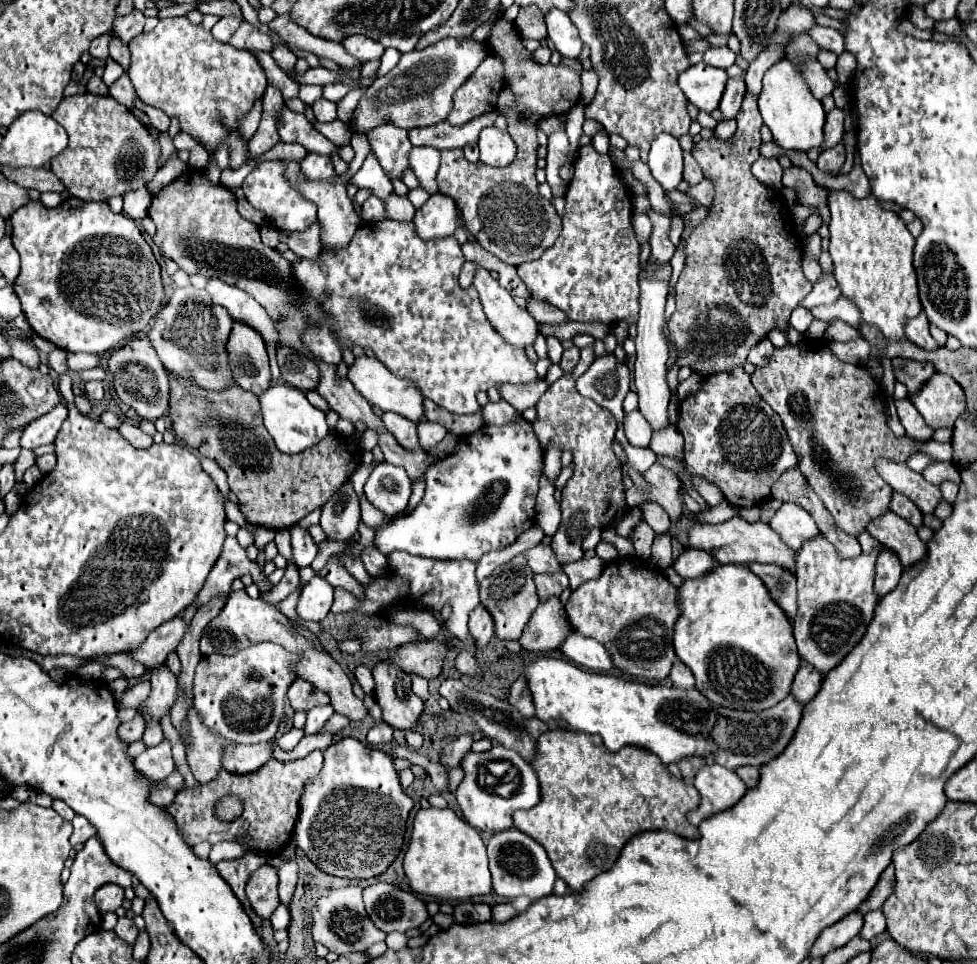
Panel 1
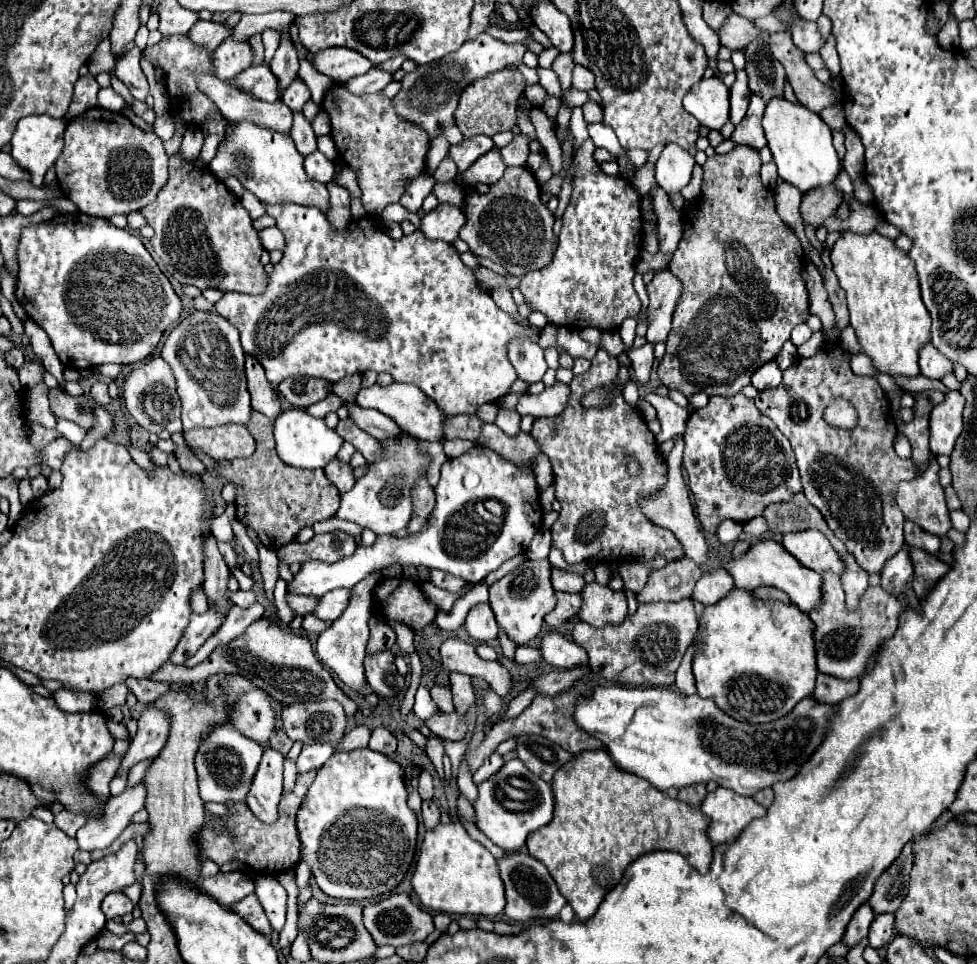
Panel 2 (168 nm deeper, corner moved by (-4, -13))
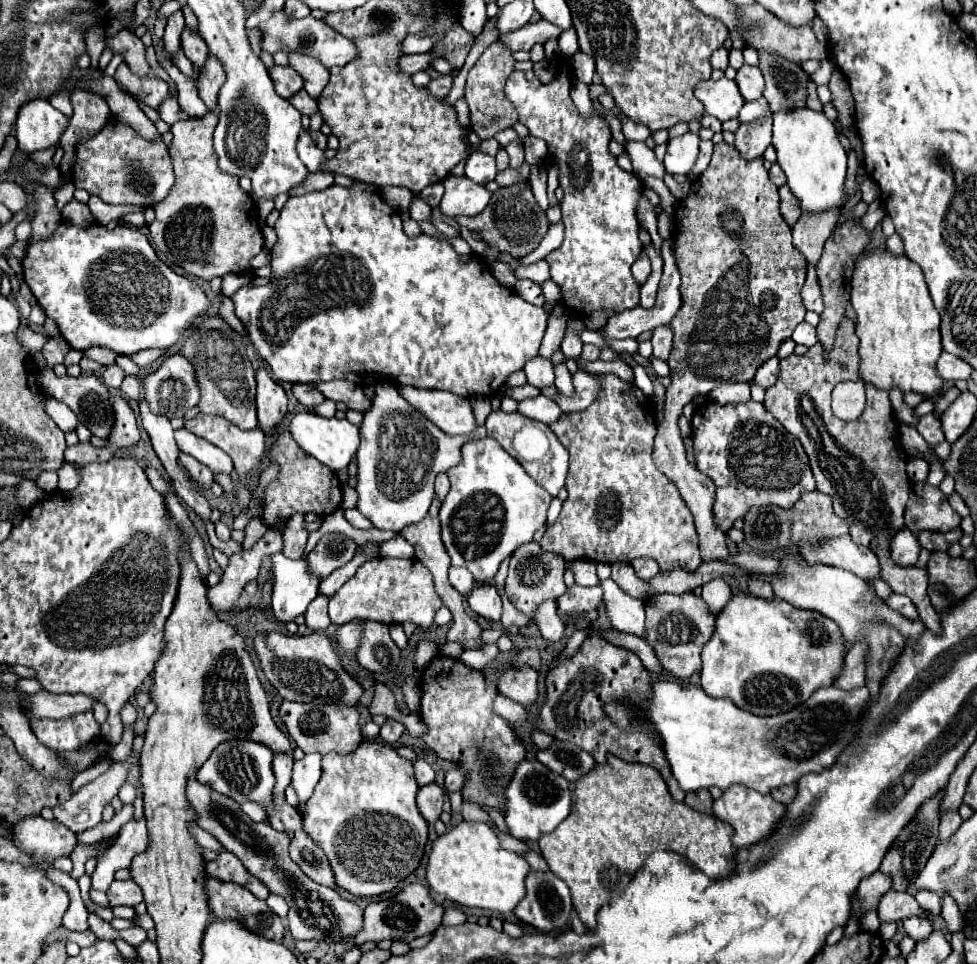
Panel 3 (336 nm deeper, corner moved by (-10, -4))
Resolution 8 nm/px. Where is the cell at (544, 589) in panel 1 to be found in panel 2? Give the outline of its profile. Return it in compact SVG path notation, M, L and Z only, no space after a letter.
M556 593L556 607L546 615L546 623L548 625L556 625L560 627L562 623L566 623L568 619L572 619L574 615L578 615L580 607L582 607L582 599L578 593Z

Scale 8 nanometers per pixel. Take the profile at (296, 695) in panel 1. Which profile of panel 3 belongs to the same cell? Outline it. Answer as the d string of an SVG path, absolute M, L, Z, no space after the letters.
M282 702L280 716L286 724L286 730L288 730L290 738L304 752L322 752L322 754L326 754L326 752L336 750L340 754L350 754L362 742L360 724L358 724L358 710L354 706L326 704L326 710L310 710L308 704Z

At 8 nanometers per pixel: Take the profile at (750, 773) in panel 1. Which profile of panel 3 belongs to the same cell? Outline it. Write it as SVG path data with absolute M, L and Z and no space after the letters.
M790 784L790 786L780 786L780 788L774 788L770 796L772 796L774 800L782 802L782 804L788 804L788 802L792 802L794 794L796 794L796 786L794 786L794 784Z

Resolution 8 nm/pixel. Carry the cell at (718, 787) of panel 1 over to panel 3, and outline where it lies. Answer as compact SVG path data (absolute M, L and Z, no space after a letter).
M730 786L726 792L722 792L722 796L718 800L714 800L714 816L722 818L724 822L728 822L734 828L732 834L732 844L736 848L746 848L754 842L758 842L760 838L768 836L774 826L778 824L778 820L782 818L786 806L772 800L772 796L762 796L756 790L750 790L746 786Z

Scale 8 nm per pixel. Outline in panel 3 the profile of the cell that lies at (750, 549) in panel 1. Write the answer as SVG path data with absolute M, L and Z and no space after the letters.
M782 552L780 556L780 570L772 576L772 586L776 598L782 598L796 608L806 608L824 614L826 618L834 620L844 638L852 644L856 640L862 640L862 624L870 620L884 620L890 626L896 626L906 638L920 636L924 630L924 624L920 620L908 620L902 618L896 610L890 610L884 602L876 604L874 594L868 590L866 582L858 578L856 574L850 574L842 568L834 566L818 566L818 564L808 564L798 556L798 552Z

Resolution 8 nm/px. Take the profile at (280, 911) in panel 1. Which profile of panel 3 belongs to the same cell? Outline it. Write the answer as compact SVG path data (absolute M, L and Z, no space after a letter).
M270 894L268 896L268 906L284 920L286 918L286 914L288 914L288 902L286 902L286 898L284 896L278 896L278 894Z

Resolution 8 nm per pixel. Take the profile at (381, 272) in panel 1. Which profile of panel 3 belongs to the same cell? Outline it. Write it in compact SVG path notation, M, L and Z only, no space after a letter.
M354 182L350 188L330 186L322 192L306 192L302 196L290 196L284 208L280 210L280 218L274 226L278 234L276 246L270 250L272 254L272 276L270 278L252 278L250 284L240 288L232 302L236 306L236 316L244 322L248 338L256 350L256 354L268 364L272 376L276 380L286 382L328 382L328 380L348 380L358 386L370 386L380 380L396 382L398 386L418 386L418 388L438 388L448 390L458 396L492 396L498 392L508 376L516 370L522 370L528 358L536 356L548 328L548 314L544 308L524 302L516 290L498 284L498 280L490 274L474 254L460 256L448 240L440 240L436 236L418 234L408 238L402 230L402 220L398 212L380 196L380 192L370 192L364 182Z

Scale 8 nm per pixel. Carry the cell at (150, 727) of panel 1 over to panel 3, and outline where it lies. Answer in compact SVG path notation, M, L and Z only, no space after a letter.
M124 782L120 788L120 800L124 804L132 804L136 800L136 796L138 796L138 788L134 788L130 782Z

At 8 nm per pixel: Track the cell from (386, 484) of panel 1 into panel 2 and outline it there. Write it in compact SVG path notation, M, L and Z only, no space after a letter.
M404 433L404 439L394 439L392 443L380 443L384 455L376 463L368 463L368 471L356 481L356 485L342 495L338 519L358 523L364 529L374 531L376 535L392 535L400 529L406 529L412 519L412 497L410 491L416 485L420 475L426 475L428 459L418 453L416 437Z

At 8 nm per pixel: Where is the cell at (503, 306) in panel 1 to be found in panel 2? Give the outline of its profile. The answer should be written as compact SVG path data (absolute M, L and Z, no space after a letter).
M518 337L512 339L508 357L518 373L518 379L522 379L524 383L530 383L530 385L542 381L542 377L548 369L544 351L540 349L540 345L530 343L526 339L518 339Z

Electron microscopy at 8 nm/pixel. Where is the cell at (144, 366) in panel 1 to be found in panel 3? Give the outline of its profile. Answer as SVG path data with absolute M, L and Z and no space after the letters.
M182 354L164 356L160 368L146 374L142 388L144 388L144 400L148 402L150 410L166 418L182 418L184 410L190 410L192 406L196 406L200 398L198 384L194 384L194 368L188 362L188 358L184 358Z

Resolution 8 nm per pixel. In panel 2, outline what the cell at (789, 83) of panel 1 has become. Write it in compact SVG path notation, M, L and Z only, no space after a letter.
M772 99L766 105L762 127L782 181L806 193L816 187L830 185L836 179L840 171L840 159L832 145L832 131L816 113L804 109L800 103L790 103L786 99Z

